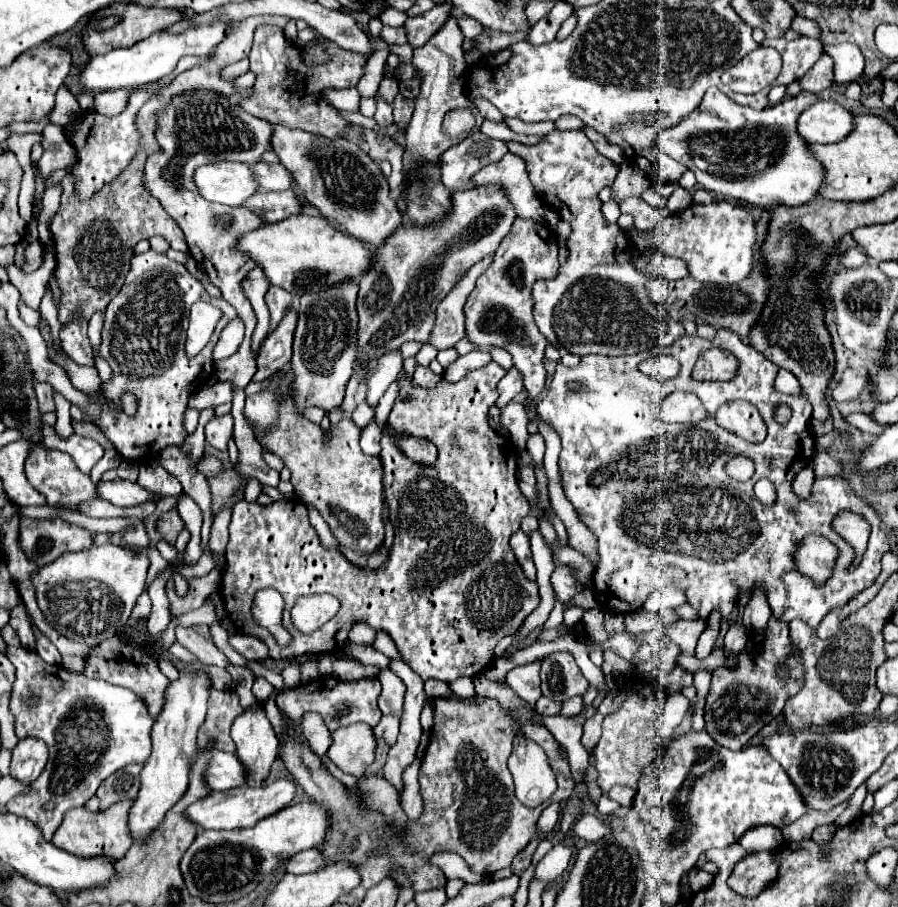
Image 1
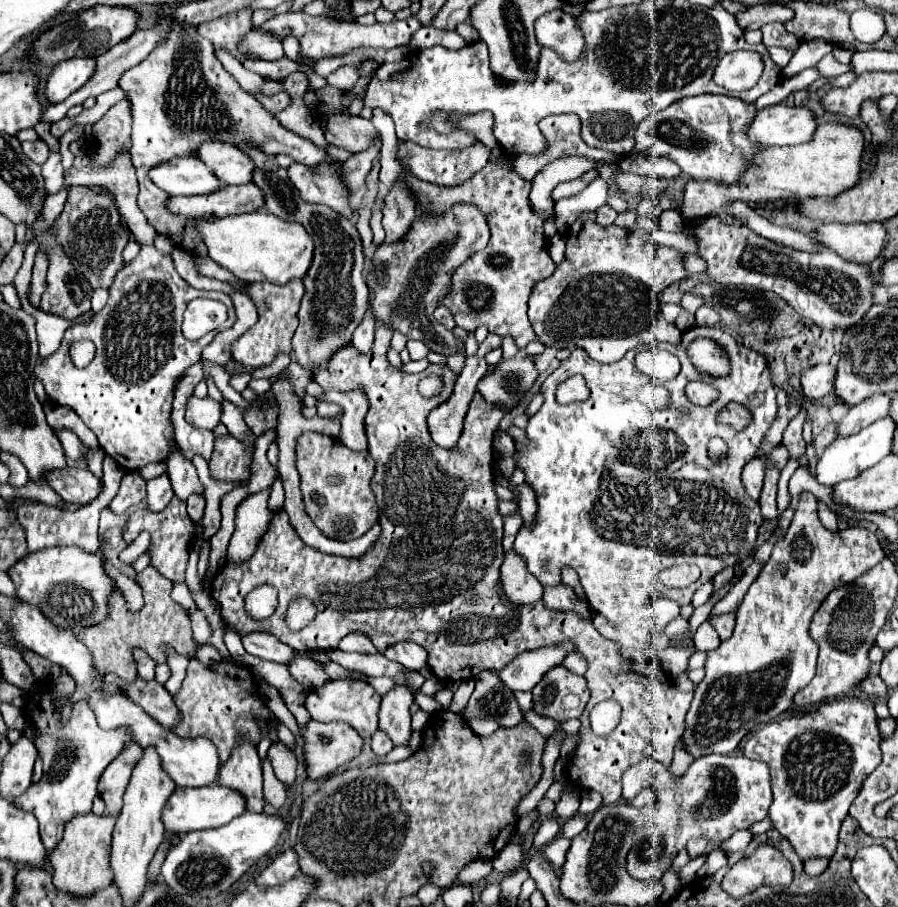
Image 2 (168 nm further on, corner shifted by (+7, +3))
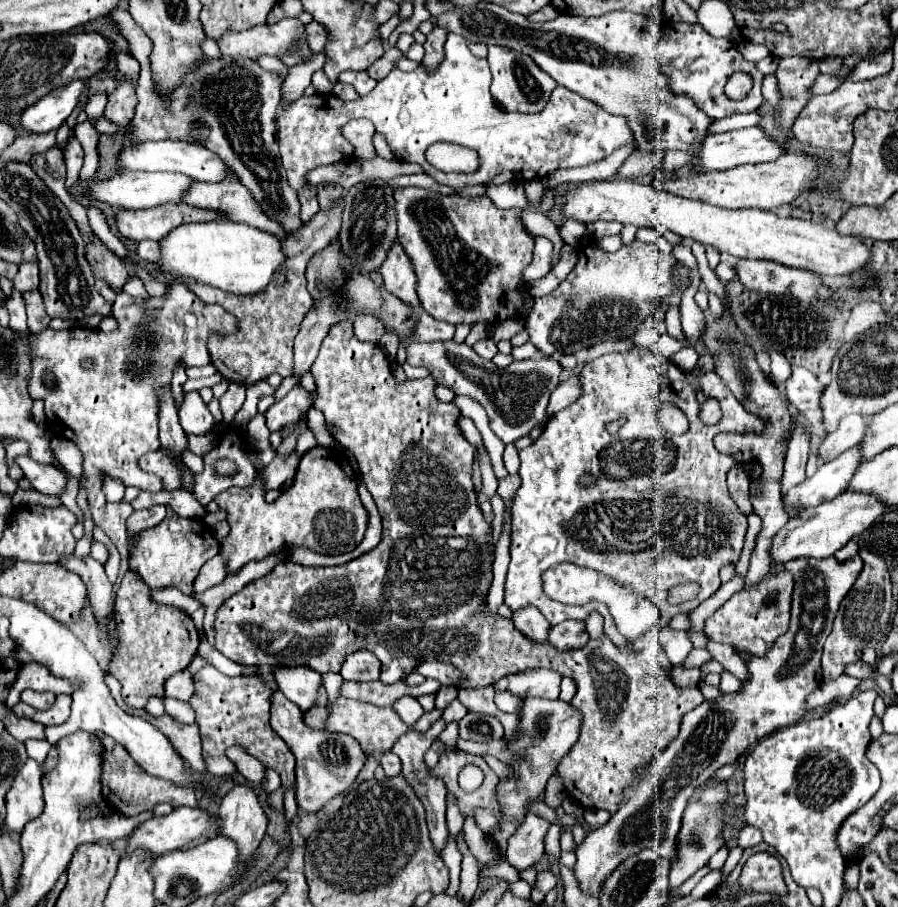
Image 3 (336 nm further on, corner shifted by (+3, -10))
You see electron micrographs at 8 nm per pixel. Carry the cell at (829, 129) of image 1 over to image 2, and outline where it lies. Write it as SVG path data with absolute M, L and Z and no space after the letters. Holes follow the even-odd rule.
M773 105L755 113L745 133L753 145L783 147L811 141L815 127L817 123L809 109Z

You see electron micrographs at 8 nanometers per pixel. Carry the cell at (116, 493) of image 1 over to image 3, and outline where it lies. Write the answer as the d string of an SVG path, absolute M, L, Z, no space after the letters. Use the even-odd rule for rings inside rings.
M19 456L15 460L31 486L45 496L61 496L67 490L67 474L55 466L39 464L29 456Z

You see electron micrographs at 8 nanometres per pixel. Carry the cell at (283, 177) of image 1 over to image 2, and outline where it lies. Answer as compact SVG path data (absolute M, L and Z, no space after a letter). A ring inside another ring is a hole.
M203 141L195 153L225 185L243 185L251 181L253 161L239 149L223 141Z

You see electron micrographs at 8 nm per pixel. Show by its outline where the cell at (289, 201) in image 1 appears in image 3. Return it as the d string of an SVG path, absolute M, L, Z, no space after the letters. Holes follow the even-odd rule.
M165 204L149 210L123 210L117 214L117 228L123 240L141 242L145 238L159 240L163 234L175 230L183 222L209 222L219 220L219 214L211 214L211 210L199 210L197 206L177 206Z

